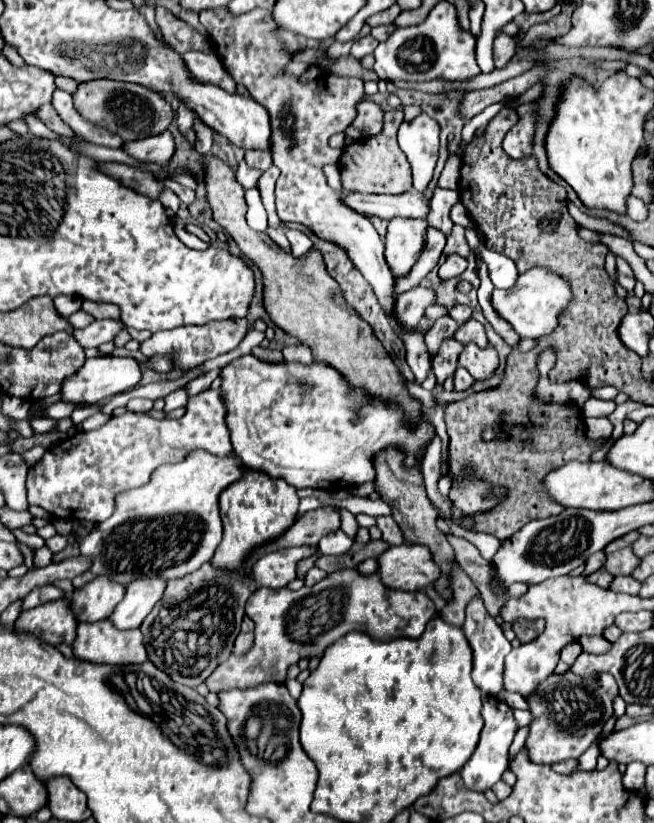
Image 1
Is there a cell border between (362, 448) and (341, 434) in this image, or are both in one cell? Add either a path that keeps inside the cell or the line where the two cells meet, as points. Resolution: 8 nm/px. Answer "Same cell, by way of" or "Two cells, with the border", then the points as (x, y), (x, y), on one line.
Same cell, by way of (356, 434)

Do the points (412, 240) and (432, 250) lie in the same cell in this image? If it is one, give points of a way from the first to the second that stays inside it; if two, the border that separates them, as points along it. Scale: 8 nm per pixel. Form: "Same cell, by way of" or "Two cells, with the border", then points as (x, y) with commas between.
Two cells, with the border (395, 277), (405, 276), (405, 273), (410, 272), (412, 266), (416, 264), (424, 249), (427, 240), (427, 229), (429, 227)

